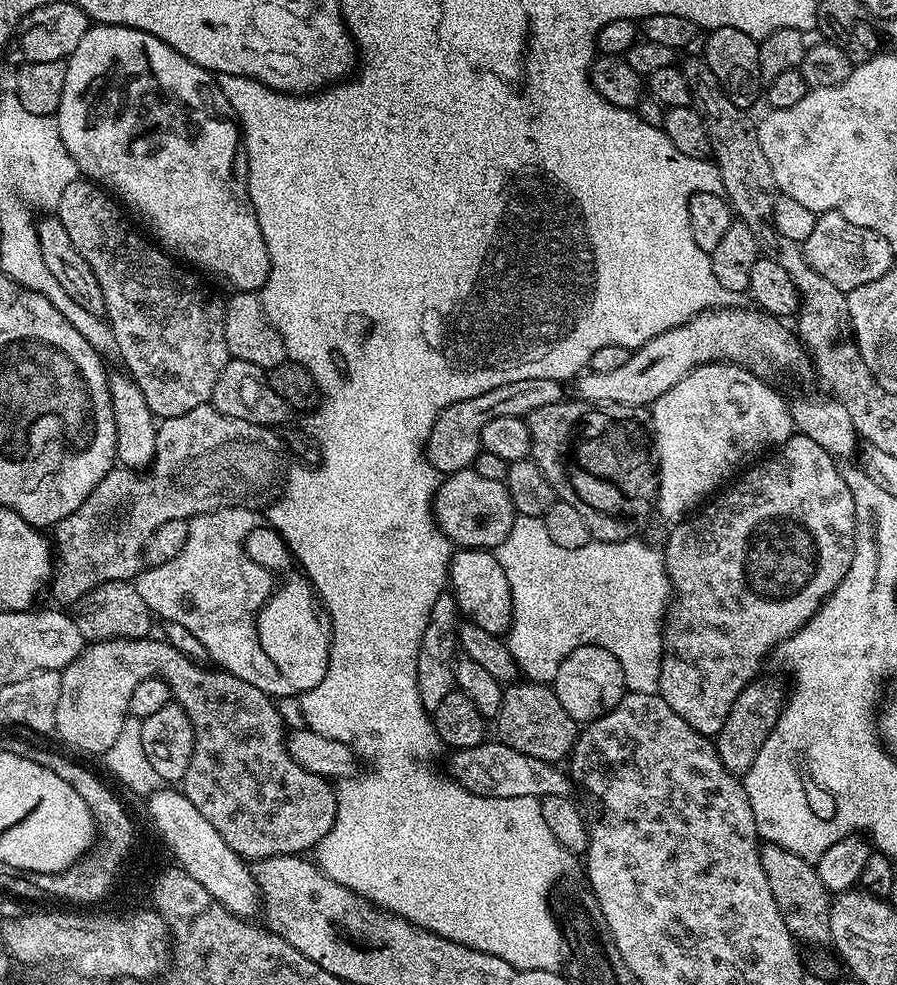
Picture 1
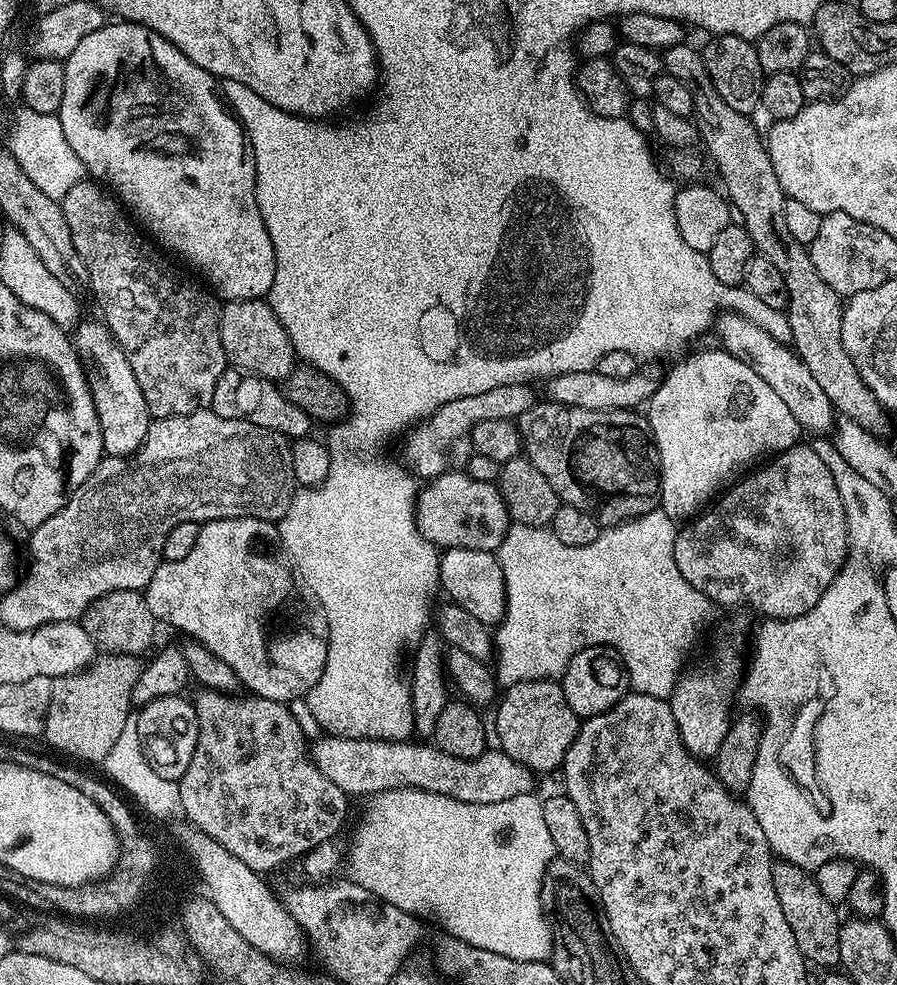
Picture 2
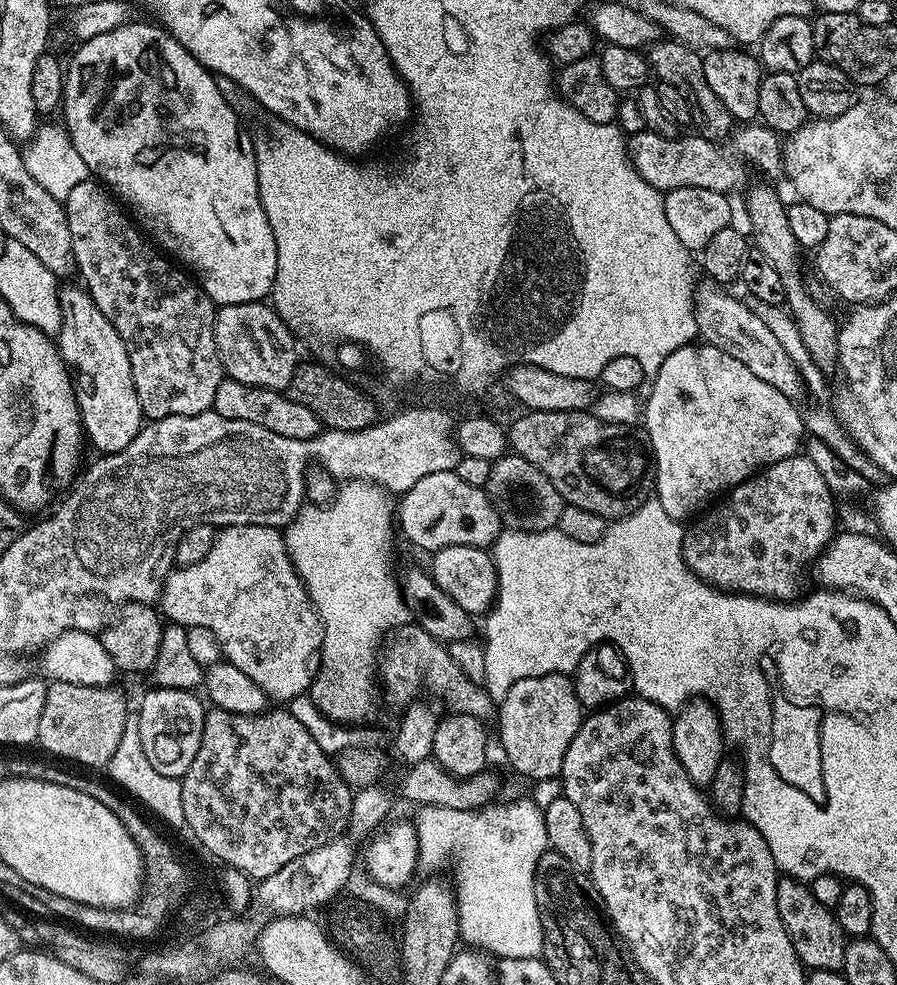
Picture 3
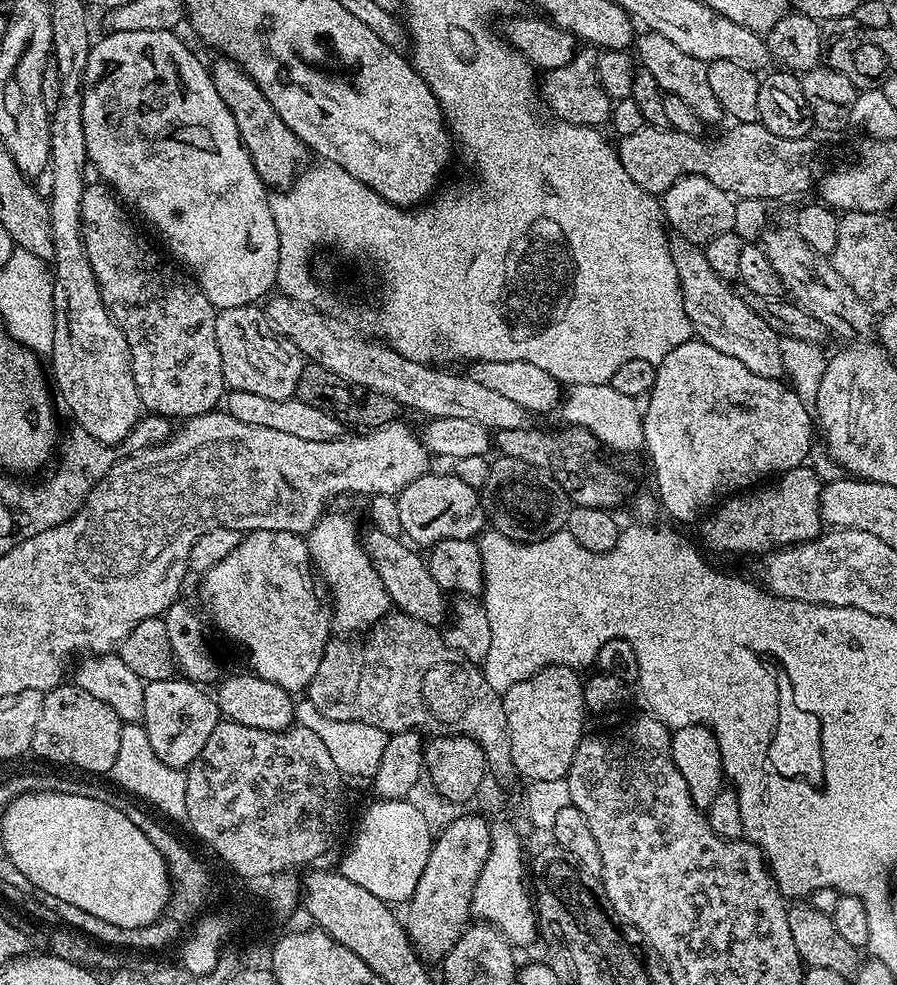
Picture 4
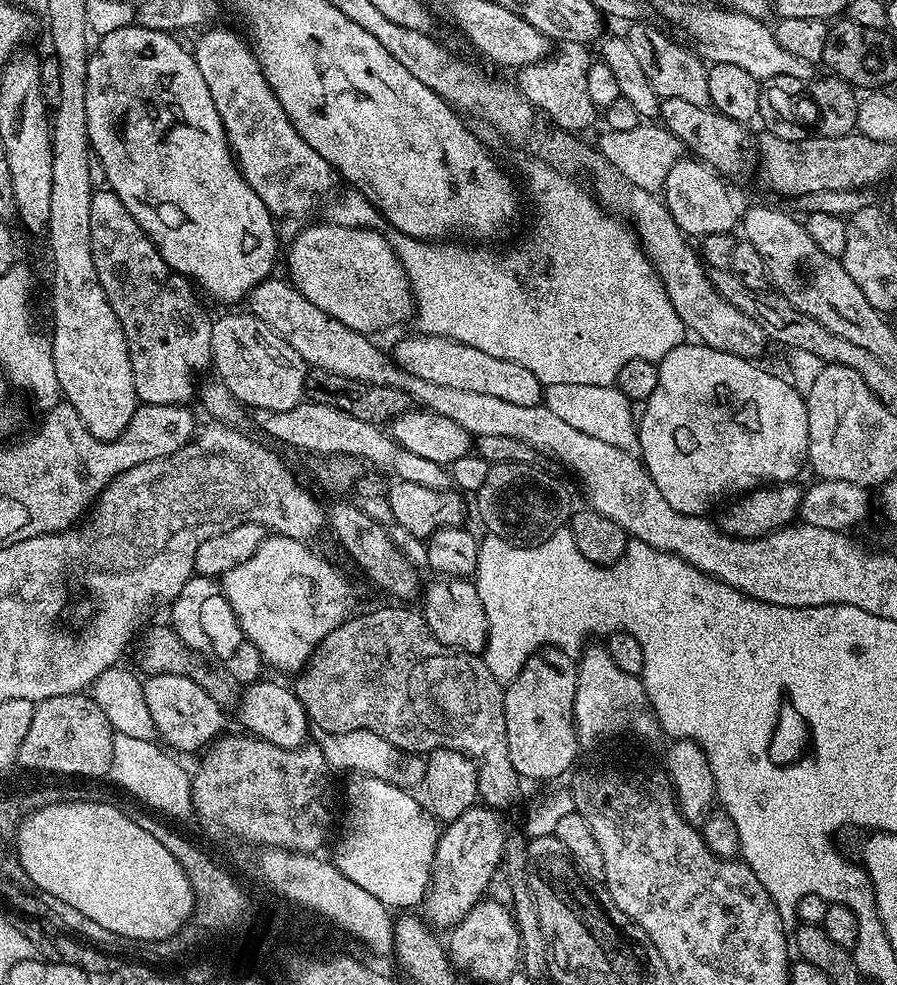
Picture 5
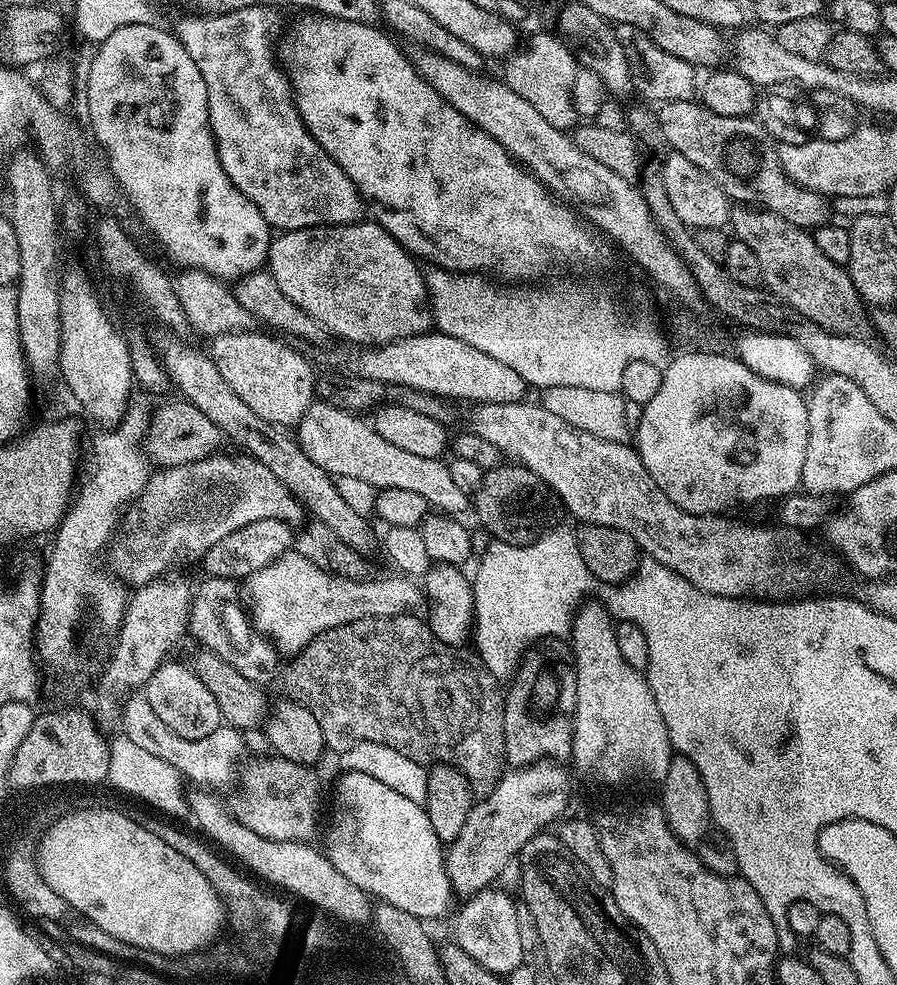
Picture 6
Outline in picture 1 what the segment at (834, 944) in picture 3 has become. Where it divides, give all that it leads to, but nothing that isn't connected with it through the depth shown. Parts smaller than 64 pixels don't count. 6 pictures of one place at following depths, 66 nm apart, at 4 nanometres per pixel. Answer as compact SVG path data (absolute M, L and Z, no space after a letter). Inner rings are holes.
M765 843L760 849L762 870L766 873L766 882L770 882L770 894L774 894L774 902L778 902L778 910L792 931L797 941L805 940L808 944L825 944L831 941L830 910L832 900L826 886L822 886L822 878L818 878L815 863L798 858L798 854L790 854L777 844Z

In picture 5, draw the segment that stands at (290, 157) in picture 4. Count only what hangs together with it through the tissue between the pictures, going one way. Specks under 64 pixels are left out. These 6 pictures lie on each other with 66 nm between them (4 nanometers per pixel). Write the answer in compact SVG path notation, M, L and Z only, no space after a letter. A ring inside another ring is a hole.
M212 28L204 32L196 40L194 55L198 62L198 70L202 70L202 78L206 87L210 90L210 98L214 98L214 107L218 110L218 118L222 118L224 133L228 139L228 146L236 161L242 178L262 198L262 202L268 207L273 217L280 216L304 216L316 208L316 199L324 196L335 184L338 184L338 173L306 143L306 138L294 130L290 118L286 118L286 110L282 110L282 104L274 94L272 87L266 82L262 74L256 55L252 53L252 45L243 35L231 32L228 28Z

